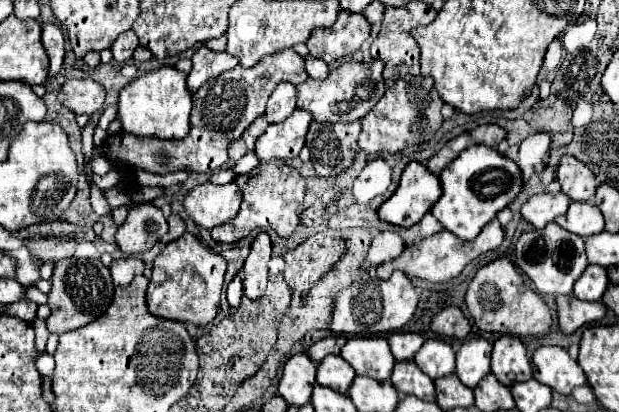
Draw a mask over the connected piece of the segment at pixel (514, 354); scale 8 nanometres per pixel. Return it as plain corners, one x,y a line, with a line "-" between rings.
503,335
493,343
491,373
507,387
519,381
529,381
533,377
533,365
519,337

